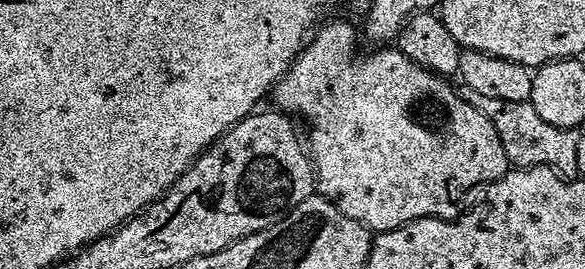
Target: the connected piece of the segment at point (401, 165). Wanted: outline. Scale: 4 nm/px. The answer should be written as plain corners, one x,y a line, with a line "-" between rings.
334,19
327,21
332,21
332,23
324,22
304,42
299,54
291,62
290,69
277,80
273,88
274,106
292,117
298,117
300,120
303,118
307,122
305,143
309,148
311,162
315,165
315,186
318,194
335,203
337,209
341,209
341,213
345,213
345,217
353,217
353,221
361,221
361,225
365,225
367,230
372,233
397,229
409,221
417,221
418,219
454,219
456,215
460,214
459,202
466,197
470,187
476,186
475,188
478,188
484,183
492,183
493,180
500,179
509,170
507,154
501,145
501,137
497,133
493,121
489,121
489,117
485,117
485,113
477,110
470,98
463,96
462,99
447,84
450,82
444,76
417,65
411,59
406,59
394,46
387,45
382,49
371,49
375,51
369,52
368,55
358,55
359,47
355,44
356,24
354,27
353,24
346,23
343,19

